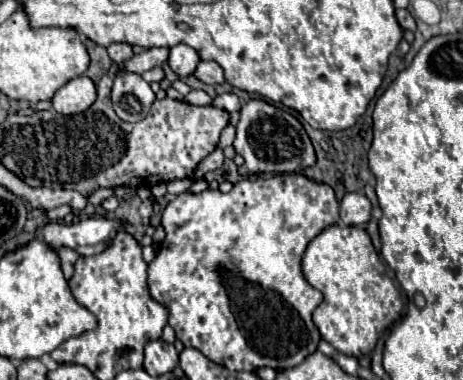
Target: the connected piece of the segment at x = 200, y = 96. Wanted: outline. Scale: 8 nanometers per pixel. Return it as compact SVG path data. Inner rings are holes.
M190 90L190 94L184 98L188 104L198 104L198 106L204 106L204 104L212 104L212 98L204 92L204 90Z

